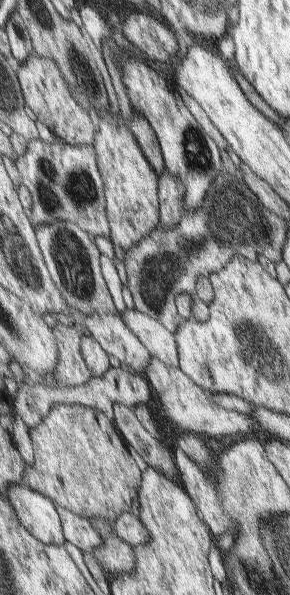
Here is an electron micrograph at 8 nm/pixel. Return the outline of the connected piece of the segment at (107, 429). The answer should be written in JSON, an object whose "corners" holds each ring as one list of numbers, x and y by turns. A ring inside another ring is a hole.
{"corners":[[56,404,50,415,45,417,38,427,30,428,30,441,34,449,34,461,24,464,25,484,44,497,49,497,60,507,69,509,87,519,104,519,114,523,122,513,132,511,132,501,139,499,143,471,132,460,116,421,96,408,82,404]]}

